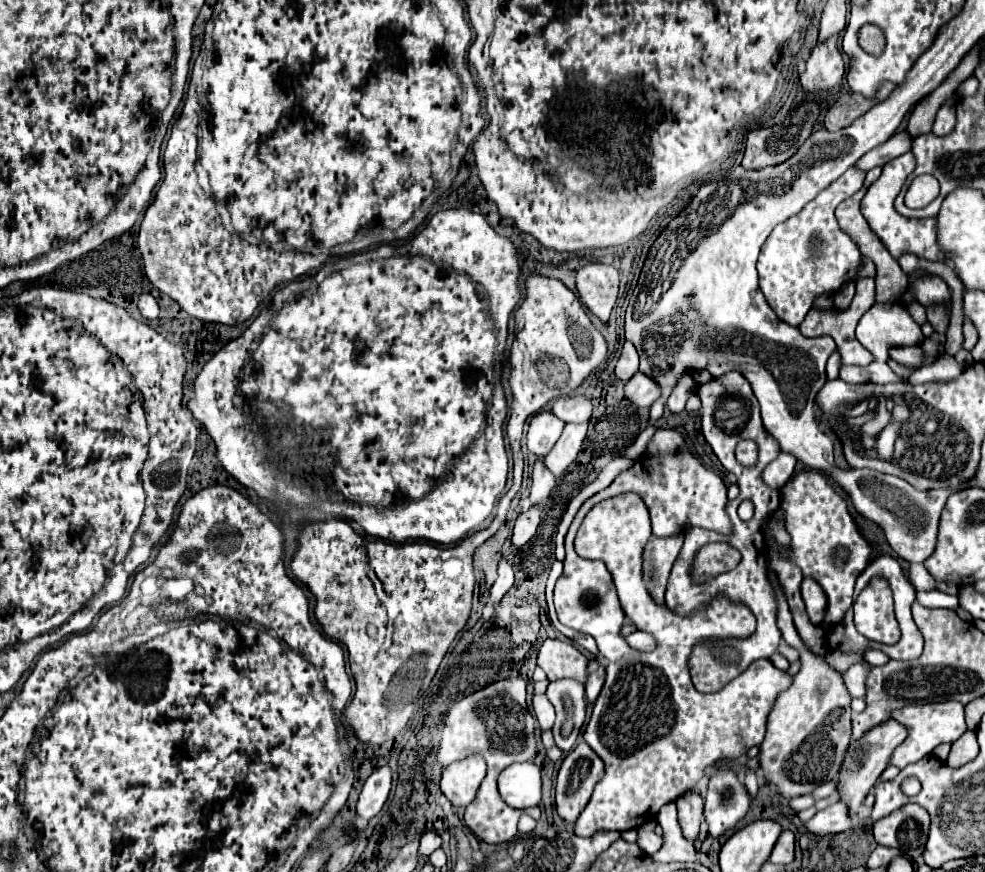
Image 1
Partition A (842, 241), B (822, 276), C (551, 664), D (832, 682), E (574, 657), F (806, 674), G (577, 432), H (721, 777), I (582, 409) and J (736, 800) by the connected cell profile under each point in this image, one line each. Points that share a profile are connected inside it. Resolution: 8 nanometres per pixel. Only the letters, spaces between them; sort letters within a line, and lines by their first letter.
A B
C E
D F
G
H J
I

